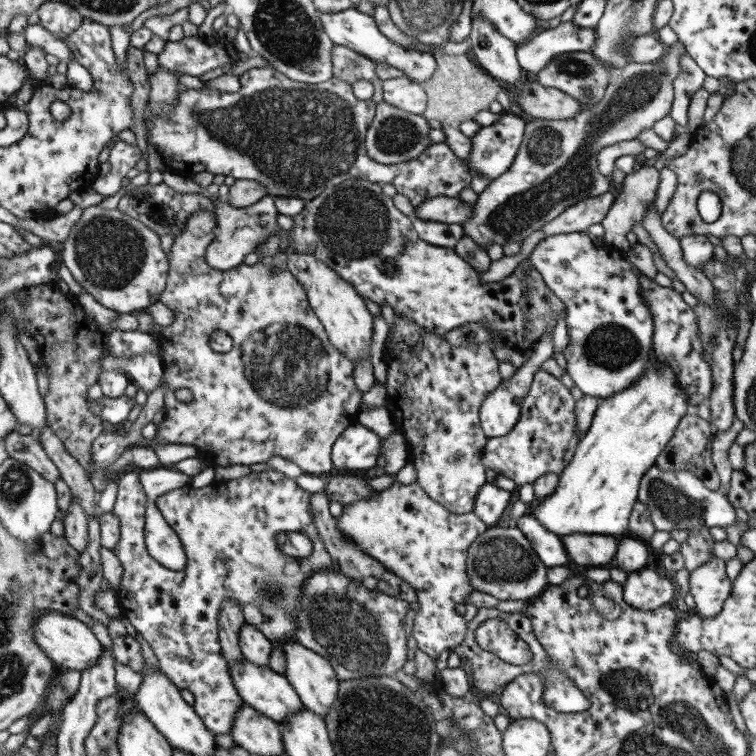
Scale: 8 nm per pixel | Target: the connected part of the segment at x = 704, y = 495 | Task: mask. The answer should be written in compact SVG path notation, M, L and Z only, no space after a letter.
M657 465L647 469L641 477L637 491L639 499L650 512L650 522L655 531L670 533L673 530L691 530L697 525L726 529L735 522L735 510L719 490L709 490L689 471L663 471Z

